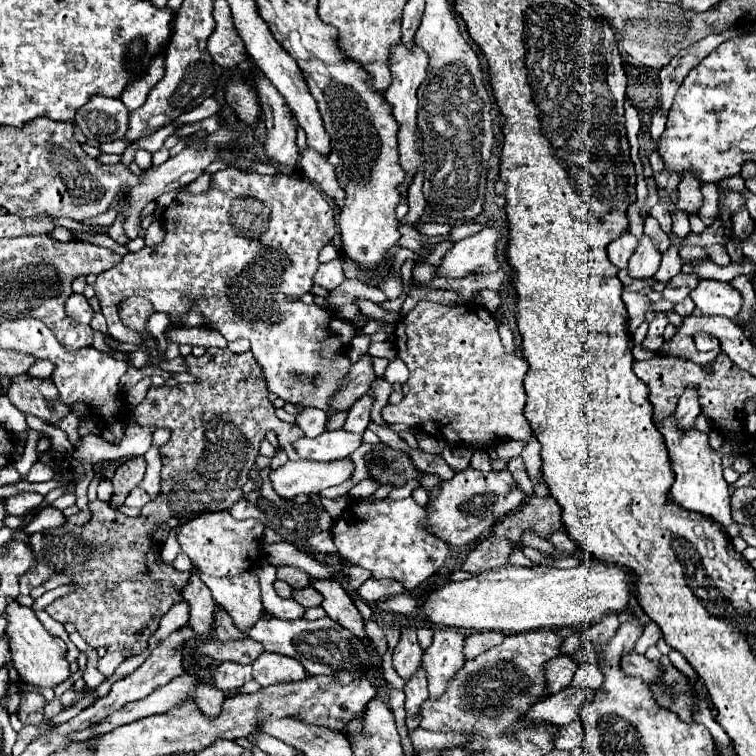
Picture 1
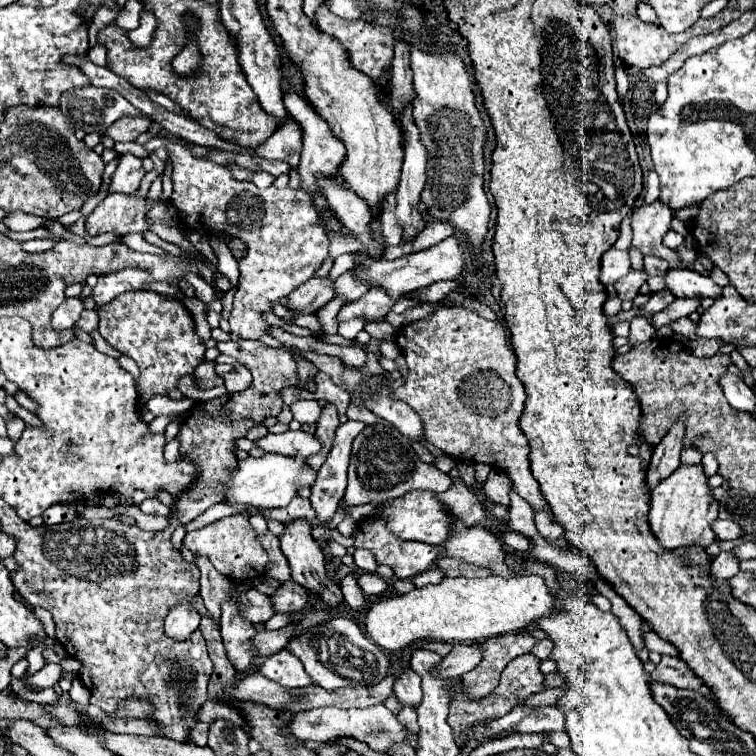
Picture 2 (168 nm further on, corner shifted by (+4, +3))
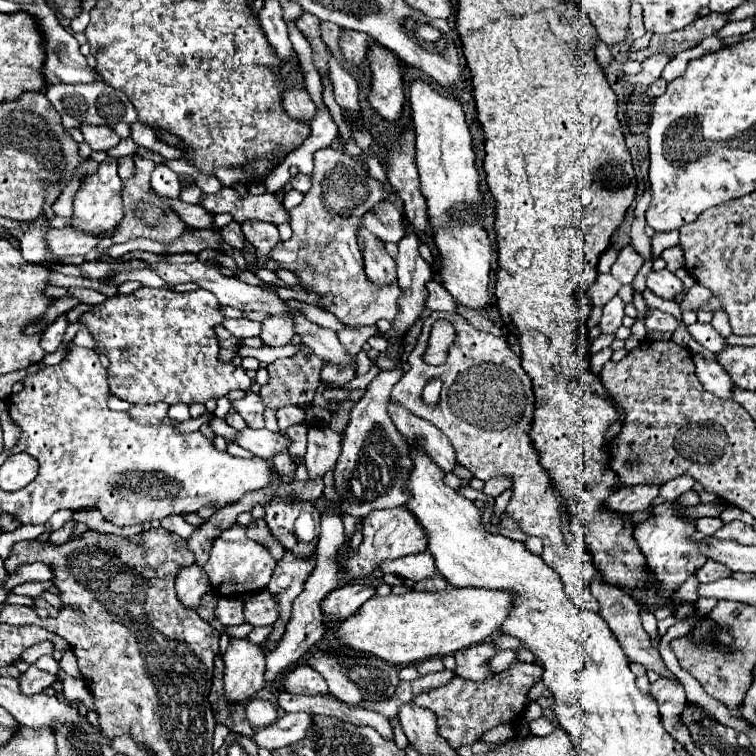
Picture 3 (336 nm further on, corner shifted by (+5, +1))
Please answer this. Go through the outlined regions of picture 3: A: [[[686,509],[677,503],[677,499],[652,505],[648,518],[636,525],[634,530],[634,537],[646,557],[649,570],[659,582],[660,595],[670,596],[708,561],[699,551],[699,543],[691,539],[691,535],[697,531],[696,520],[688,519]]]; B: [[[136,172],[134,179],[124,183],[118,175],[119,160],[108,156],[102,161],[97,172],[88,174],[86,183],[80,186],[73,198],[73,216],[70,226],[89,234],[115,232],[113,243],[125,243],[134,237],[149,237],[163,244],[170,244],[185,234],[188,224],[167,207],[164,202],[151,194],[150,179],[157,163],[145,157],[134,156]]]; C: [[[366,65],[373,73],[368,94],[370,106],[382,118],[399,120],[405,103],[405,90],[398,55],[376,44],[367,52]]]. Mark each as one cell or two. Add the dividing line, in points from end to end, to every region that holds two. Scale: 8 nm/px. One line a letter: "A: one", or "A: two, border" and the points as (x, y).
A: one
B: two, border (124, 183), (121, 196), (123, 214), (115, 228)
C: one

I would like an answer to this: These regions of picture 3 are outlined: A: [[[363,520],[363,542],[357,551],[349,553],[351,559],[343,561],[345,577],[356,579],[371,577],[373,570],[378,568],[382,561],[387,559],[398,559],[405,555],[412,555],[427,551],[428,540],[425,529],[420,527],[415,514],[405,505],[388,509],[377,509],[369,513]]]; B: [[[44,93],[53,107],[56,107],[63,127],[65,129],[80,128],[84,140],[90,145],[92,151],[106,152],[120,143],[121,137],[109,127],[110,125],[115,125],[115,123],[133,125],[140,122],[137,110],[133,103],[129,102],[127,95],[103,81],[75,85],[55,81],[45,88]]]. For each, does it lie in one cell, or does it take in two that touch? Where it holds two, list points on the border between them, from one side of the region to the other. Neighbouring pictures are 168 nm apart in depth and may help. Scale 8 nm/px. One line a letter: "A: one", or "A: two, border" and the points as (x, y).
A: one
B: two, border (109, 125), (85, 124), (80, 128)

